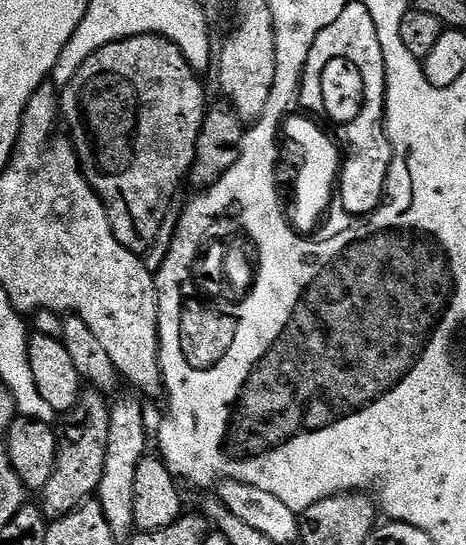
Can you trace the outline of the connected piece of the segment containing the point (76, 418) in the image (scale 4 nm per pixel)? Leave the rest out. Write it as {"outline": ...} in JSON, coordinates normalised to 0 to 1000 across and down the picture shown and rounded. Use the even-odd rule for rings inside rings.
{"outline":[[[189,714],[135,763],[137,791],[127,793],[129,824],[120,859],[84,903],[82,928],[105,954],[131,952],[142,941],[191,921],[212,903],[219,868],[227,861],[227,824],[236,809],[236,739],[217,719]]]}

